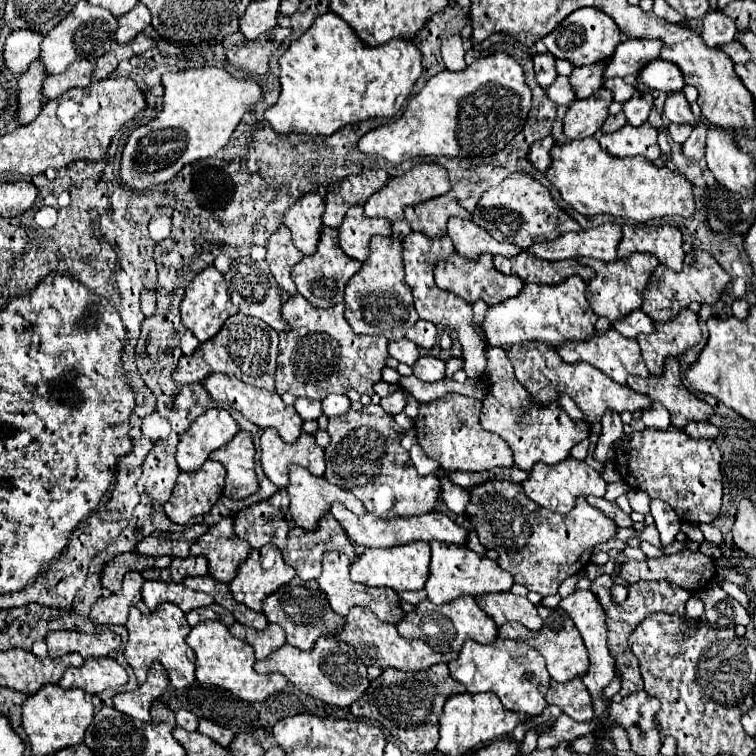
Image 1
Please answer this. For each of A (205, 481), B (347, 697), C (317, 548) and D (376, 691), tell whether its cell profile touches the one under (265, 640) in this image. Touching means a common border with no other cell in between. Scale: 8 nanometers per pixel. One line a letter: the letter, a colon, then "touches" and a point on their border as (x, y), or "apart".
A: apart
B: touches (270, 653)
C: apart
D: apart

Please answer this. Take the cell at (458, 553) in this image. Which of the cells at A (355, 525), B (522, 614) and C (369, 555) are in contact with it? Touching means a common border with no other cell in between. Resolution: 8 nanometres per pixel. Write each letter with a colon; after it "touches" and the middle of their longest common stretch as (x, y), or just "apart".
A: touches (447, 542)
B: touches (493, 592)
C: touches (428, 565)

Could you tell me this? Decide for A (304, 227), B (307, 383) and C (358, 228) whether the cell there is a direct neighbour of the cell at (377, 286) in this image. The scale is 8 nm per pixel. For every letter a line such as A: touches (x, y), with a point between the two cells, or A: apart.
A: apart
B: touches (355, 330)
C: touches (370, 241)

